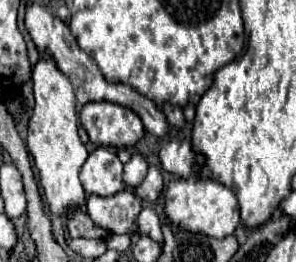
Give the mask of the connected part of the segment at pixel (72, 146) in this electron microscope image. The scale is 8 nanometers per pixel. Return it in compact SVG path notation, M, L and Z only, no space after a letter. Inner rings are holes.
M49 54L39 60L39 64L33 68L31 78L35 90L35 108L29 118L27 148L39 170L39 182L43 186L43 196L49 204L51 214L63 216L69 210L81 208L85 204L85 192L79 180L79 172L87 160L87 148L77 134L75 94L71 82L57 70Z

